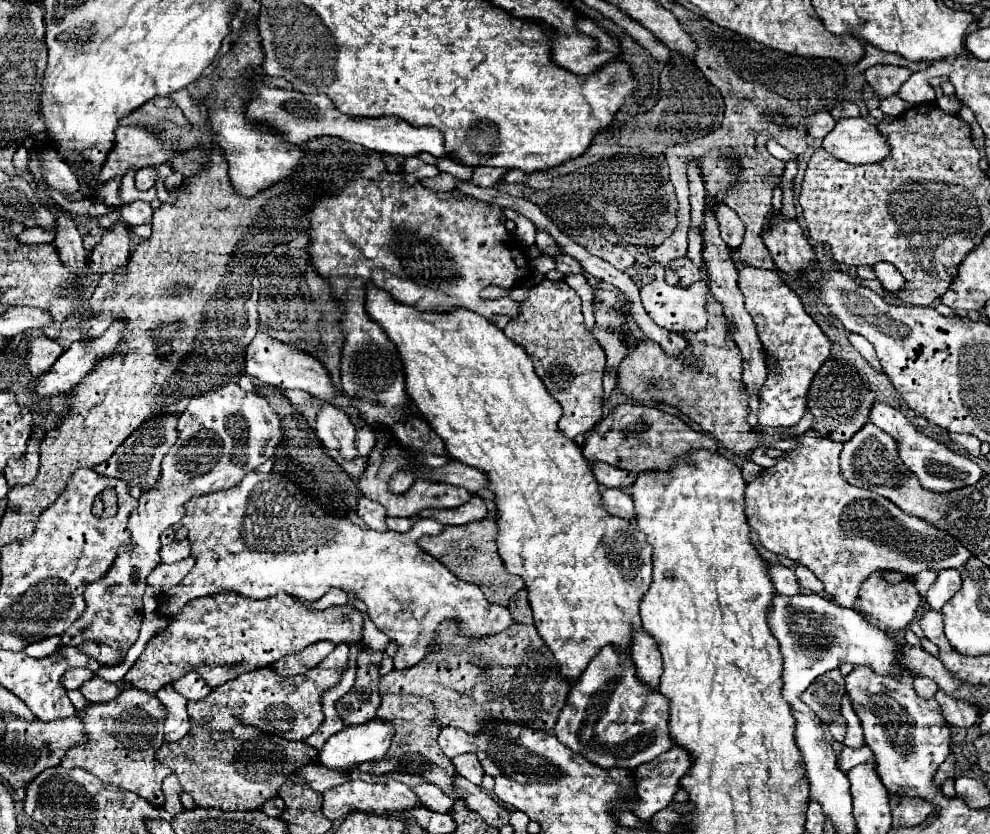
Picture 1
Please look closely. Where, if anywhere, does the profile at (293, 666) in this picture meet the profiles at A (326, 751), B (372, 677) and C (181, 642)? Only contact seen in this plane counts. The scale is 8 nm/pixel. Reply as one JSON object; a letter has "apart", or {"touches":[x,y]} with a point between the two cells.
{"A":"apart","B":"apart","C":{"touches":[304,648]}}

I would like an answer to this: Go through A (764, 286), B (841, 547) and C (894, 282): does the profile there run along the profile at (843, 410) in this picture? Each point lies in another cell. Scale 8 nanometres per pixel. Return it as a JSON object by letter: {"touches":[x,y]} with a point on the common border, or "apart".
{"A":{"touches":[812,381]},"B":{"touches":[832,439]},"C":"apart"}

